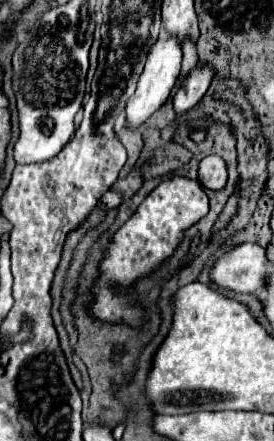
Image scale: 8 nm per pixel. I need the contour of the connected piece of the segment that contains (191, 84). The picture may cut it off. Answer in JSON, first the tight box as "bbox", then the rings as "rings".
{"bbox":[173,66,213,116],"rings":[[[197,66],[197,68],[183,80],[179,92],[173,96],[173,108],[175,108],[177,116],[185,114],[185,112],[191,110],[195,104],[199,104],[199,100],[201,100],[203,94],[207,92],[211,80],[213,80],[213,68],[209,68],[209,66]]]}

